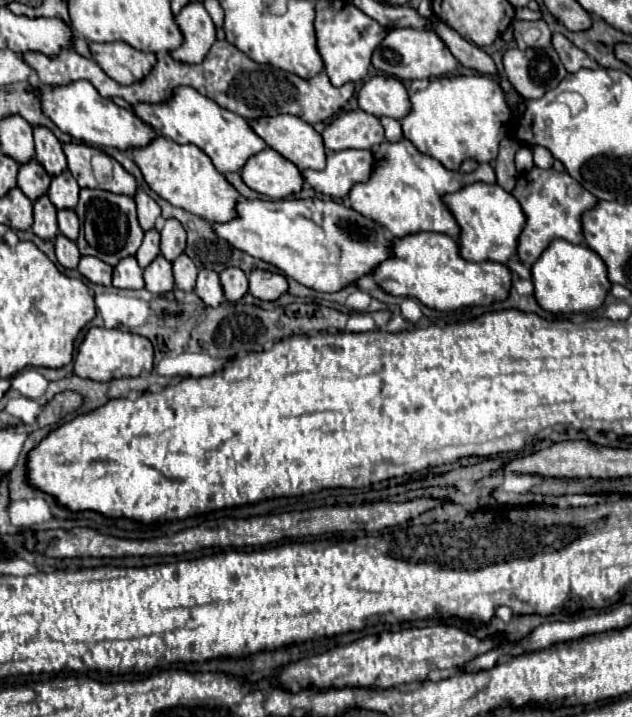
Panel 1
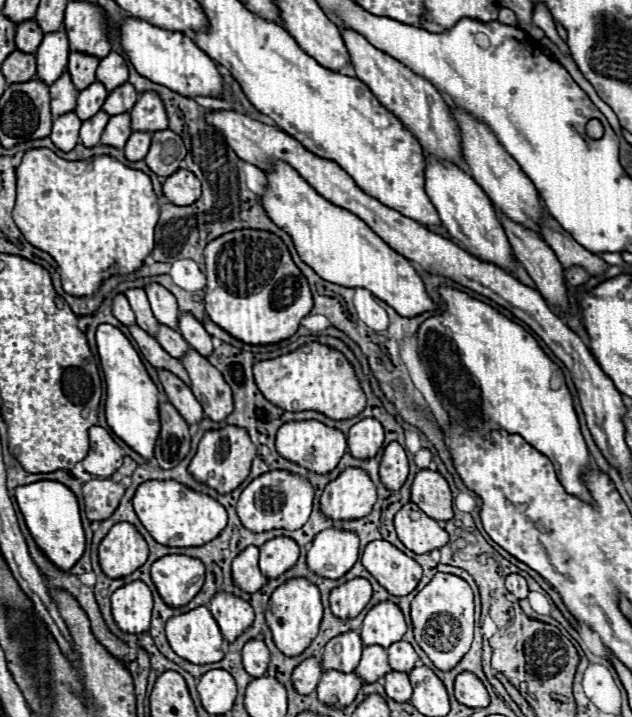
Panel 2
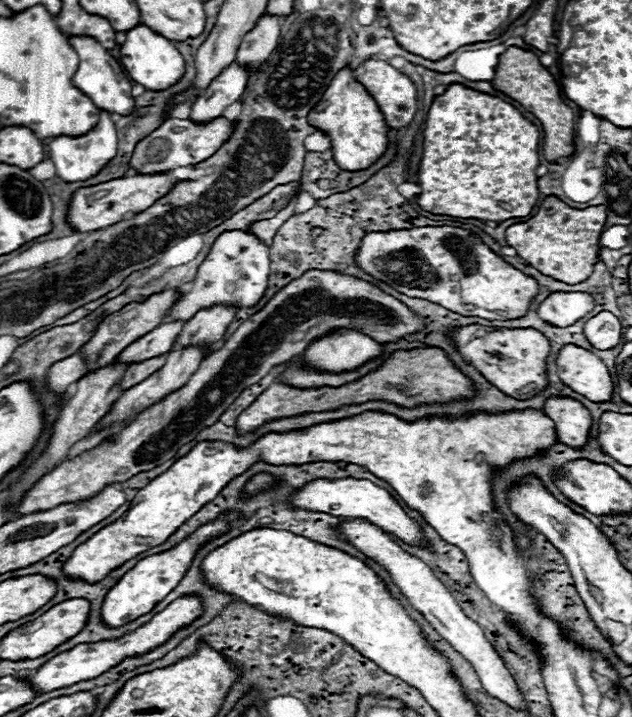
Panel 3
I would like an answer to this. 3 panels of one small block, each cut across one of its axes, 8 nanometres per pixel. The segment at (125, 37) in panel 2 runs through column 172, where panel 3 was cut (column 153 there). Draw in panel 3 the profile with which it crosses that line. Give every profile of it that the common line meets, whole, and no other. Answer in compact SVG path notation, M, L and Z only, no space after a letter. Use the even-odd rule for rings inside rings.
M144 24L126 32L126 44L120 46L120 62L134 82L138 82L146 90L154 90L154 92L174 86L186 72L184 58L176 50L176 46L170 40L164 40L164 36L156 34L154 30L150 30Z

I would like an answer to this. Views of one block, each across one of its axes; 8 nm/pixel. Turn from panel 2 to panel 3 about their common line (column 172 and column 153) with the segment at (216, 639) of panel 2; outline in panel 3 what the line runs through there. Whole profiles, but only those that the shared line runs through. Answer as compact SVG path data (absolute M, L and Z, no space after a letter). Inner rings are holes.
M198 594L176 598L162 612L158 612L150 622L146 622L144 626L132 630L130 634L124 634L116 640L102 640L102 642L94 642L94 644L78 644L72 650L62 652L56 658L48 660L44 666L40 666L40 670L36 674L28 676L28 680L34 684L34 688L38 692L44 694L44 692L52 692L52 690L58 690L58 688L68 688L68 686L78 684L82 680L98 678L100 674L104 674L110 668L114 668L116 664L120 664L124 658L138 656L138 654L148 654L150 650L162 646L164 642L168 642L172 638L174 632L178 632L180 628L192 624L198 616L202 616L202 612L204 612L202 598Z

